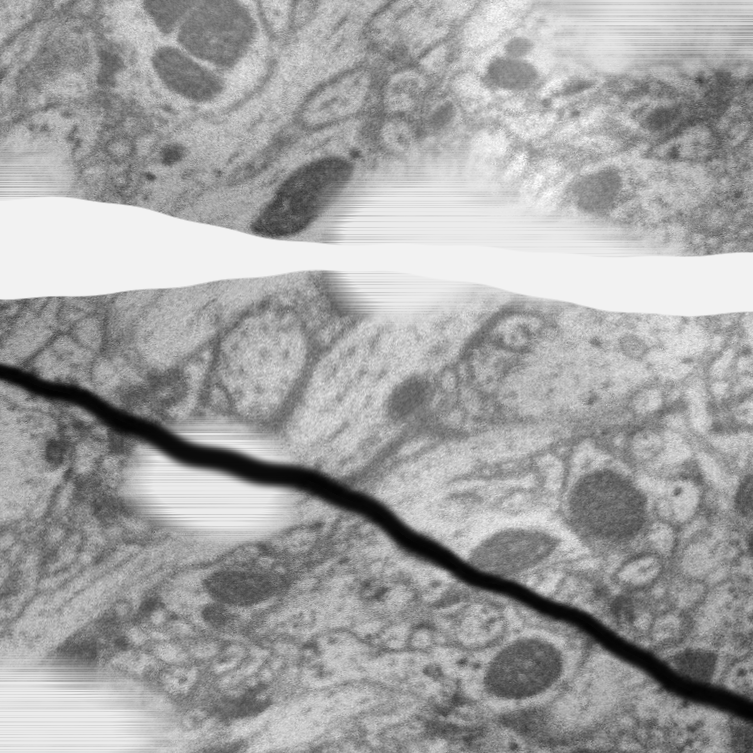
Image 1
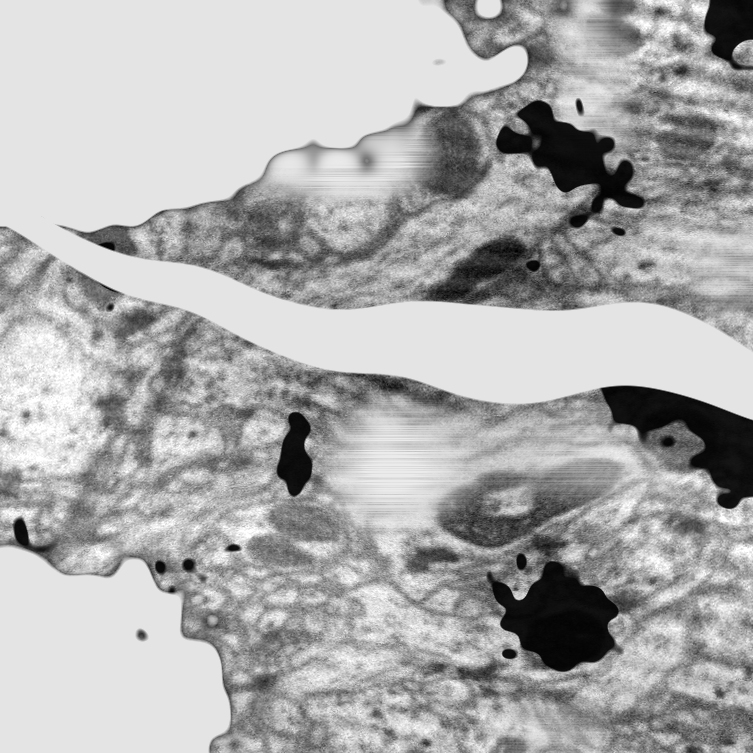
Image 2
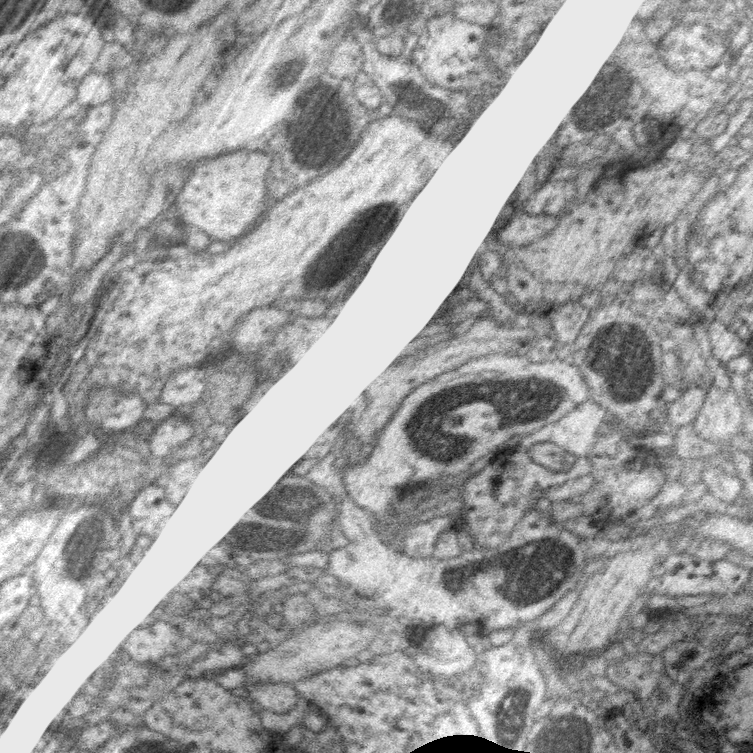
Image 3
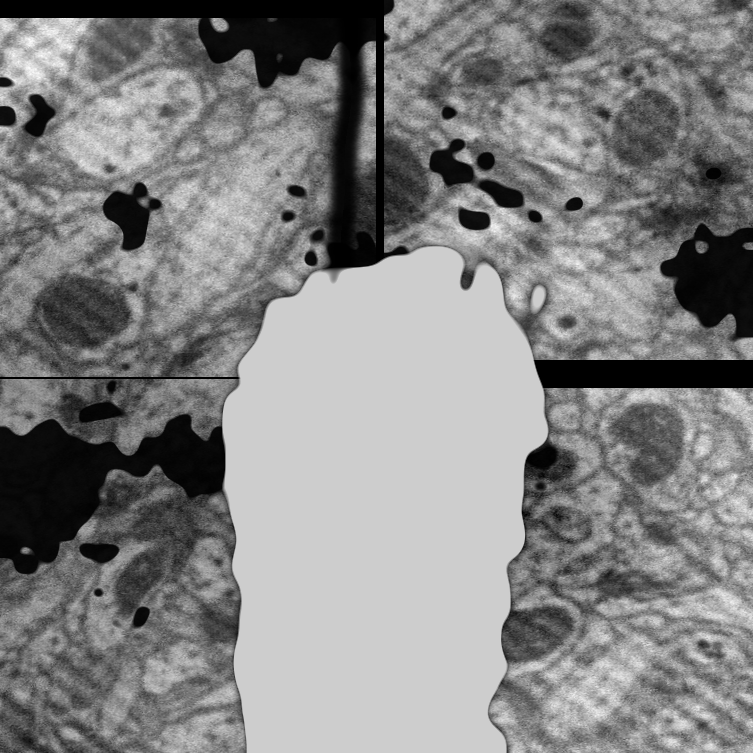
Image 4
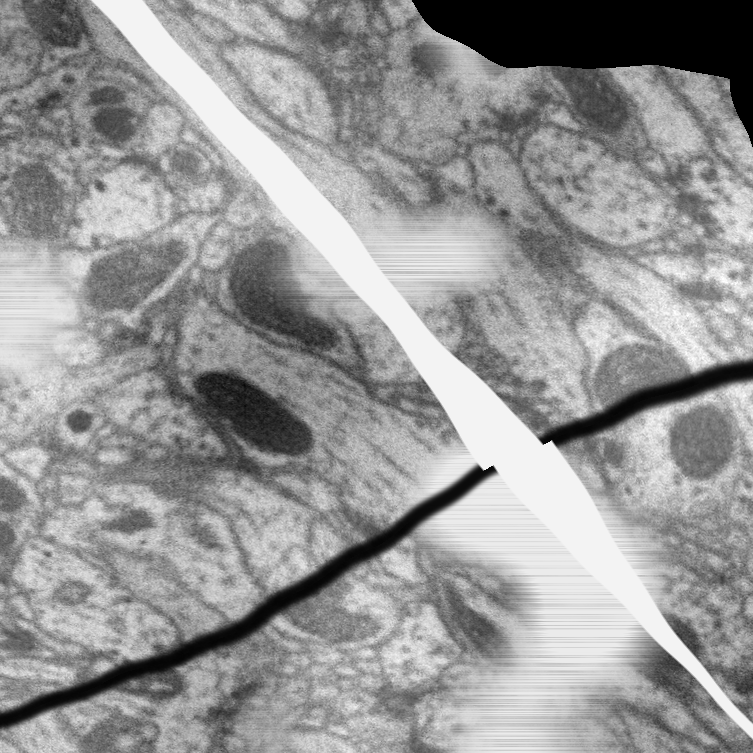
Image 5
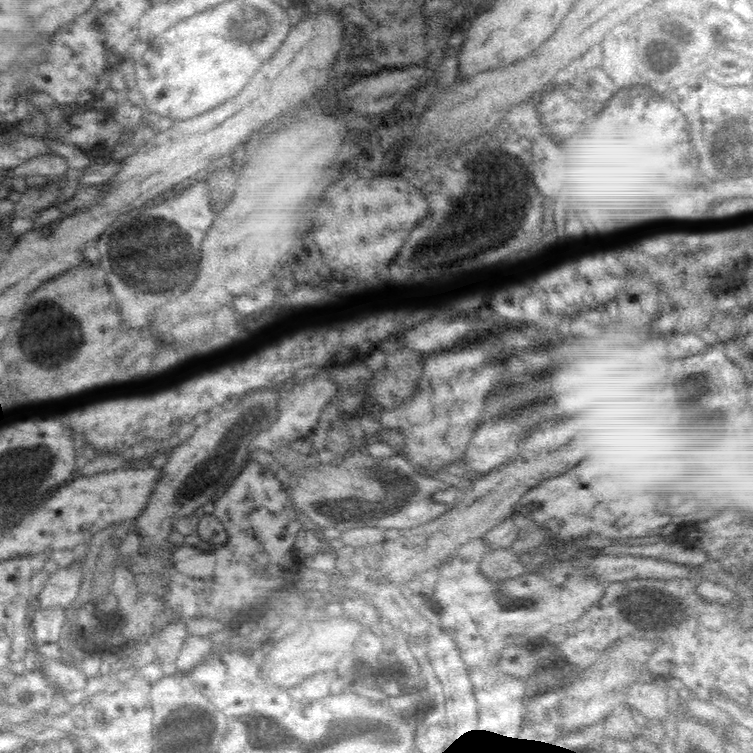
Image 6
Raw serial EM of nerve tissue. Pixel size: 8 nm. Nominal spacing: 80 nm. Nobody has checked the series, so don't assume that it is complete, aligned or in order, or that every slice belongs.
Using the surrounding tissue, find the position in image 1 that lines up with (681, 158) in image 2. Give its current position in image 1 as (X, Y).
(589, 212)

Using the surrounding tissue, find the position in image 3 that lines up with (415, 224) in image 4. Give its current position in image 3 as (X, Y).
(343, 165)

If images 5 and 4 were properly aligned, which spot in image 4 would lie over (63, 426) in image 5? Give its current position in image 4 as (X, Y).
(584, 328)

